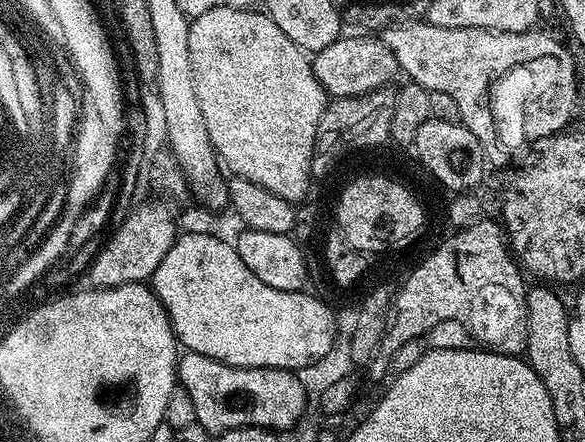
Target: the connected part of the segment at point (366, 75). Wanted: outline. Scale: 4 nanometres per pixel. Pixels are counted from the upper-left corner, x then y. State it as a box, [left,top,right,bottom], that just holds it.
[311,33,399,99]

